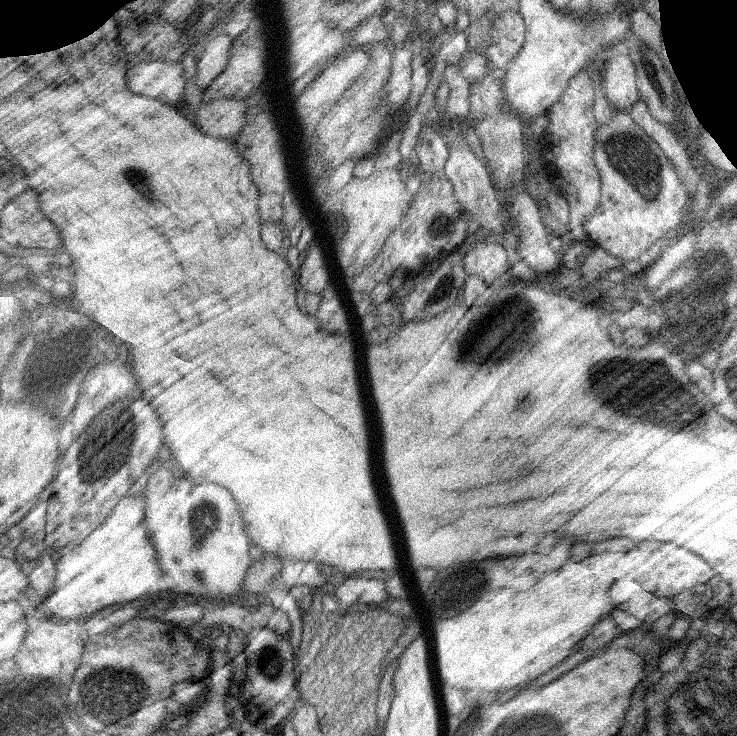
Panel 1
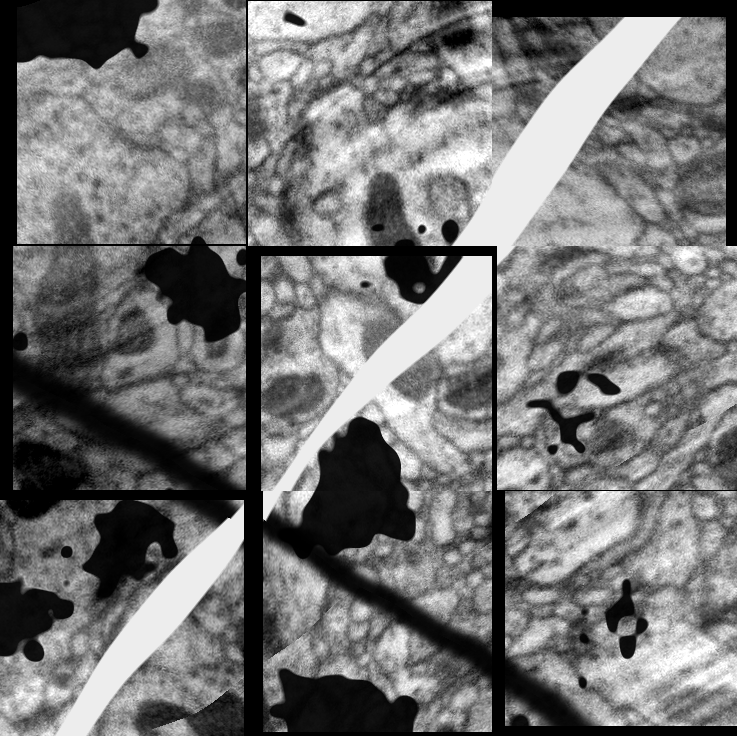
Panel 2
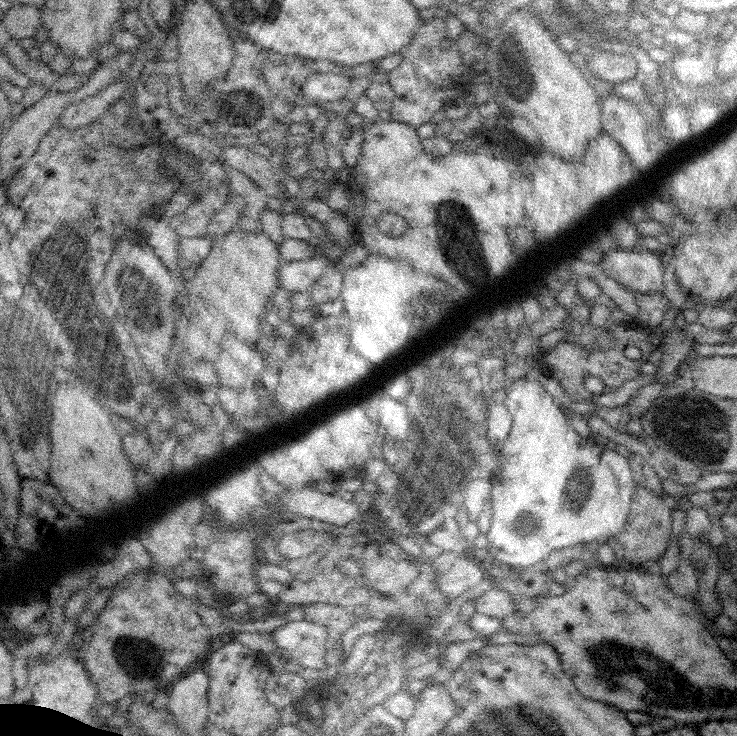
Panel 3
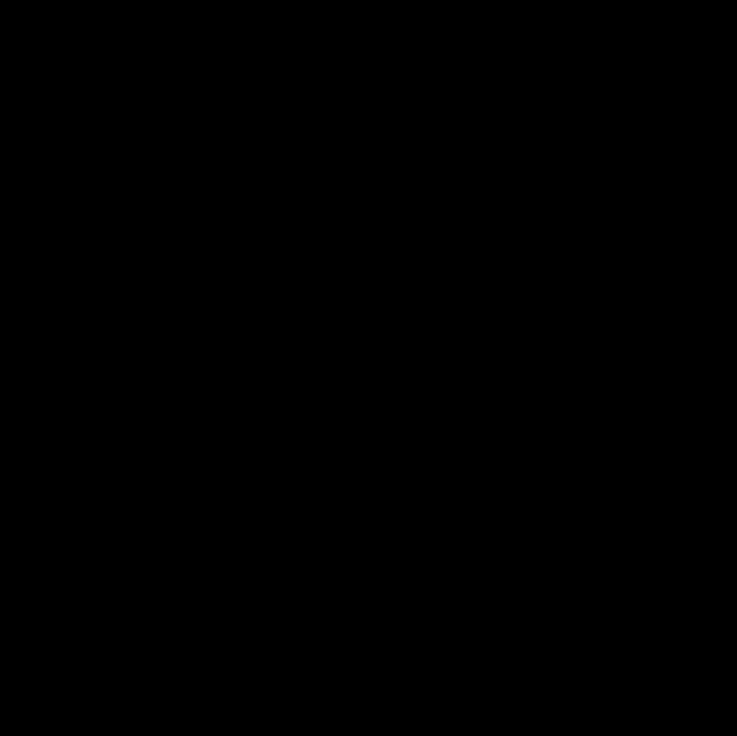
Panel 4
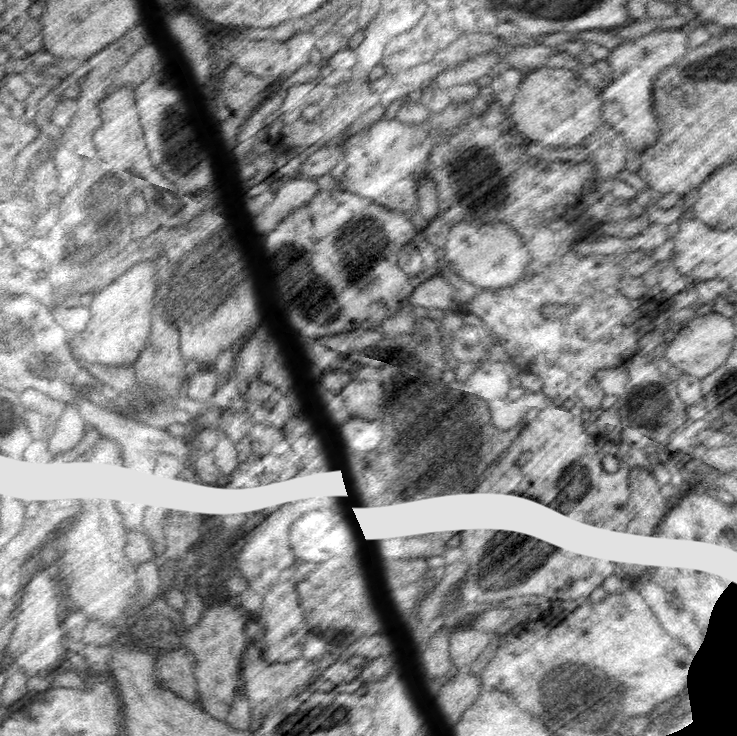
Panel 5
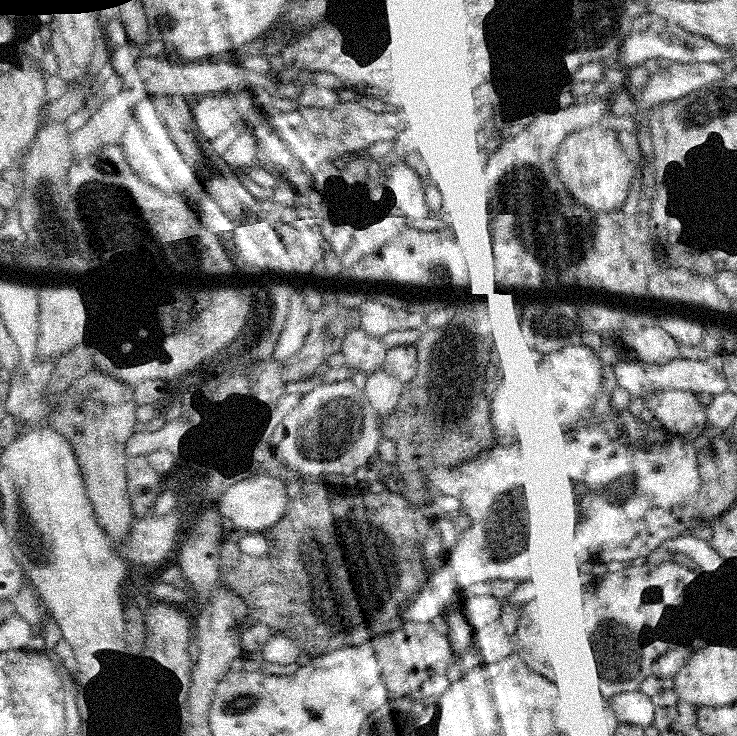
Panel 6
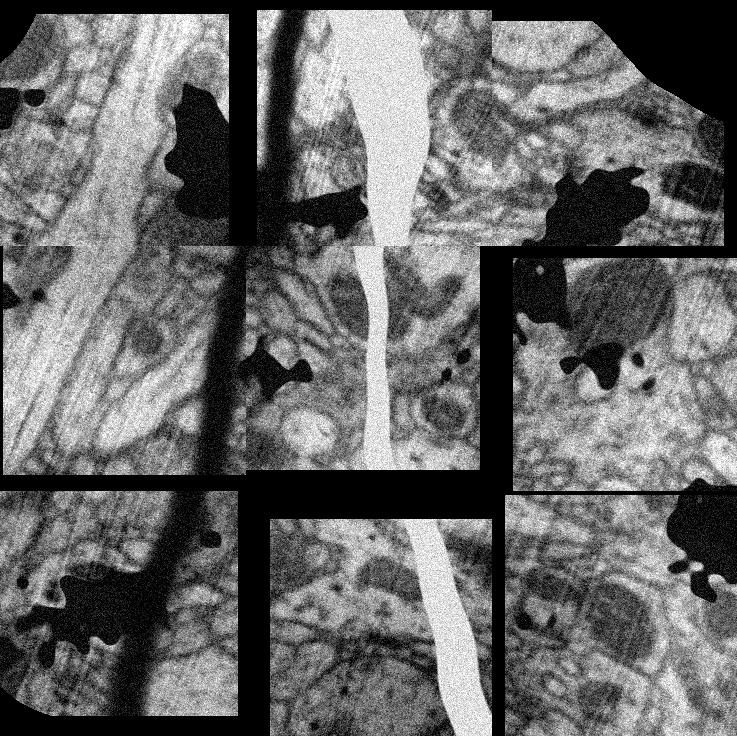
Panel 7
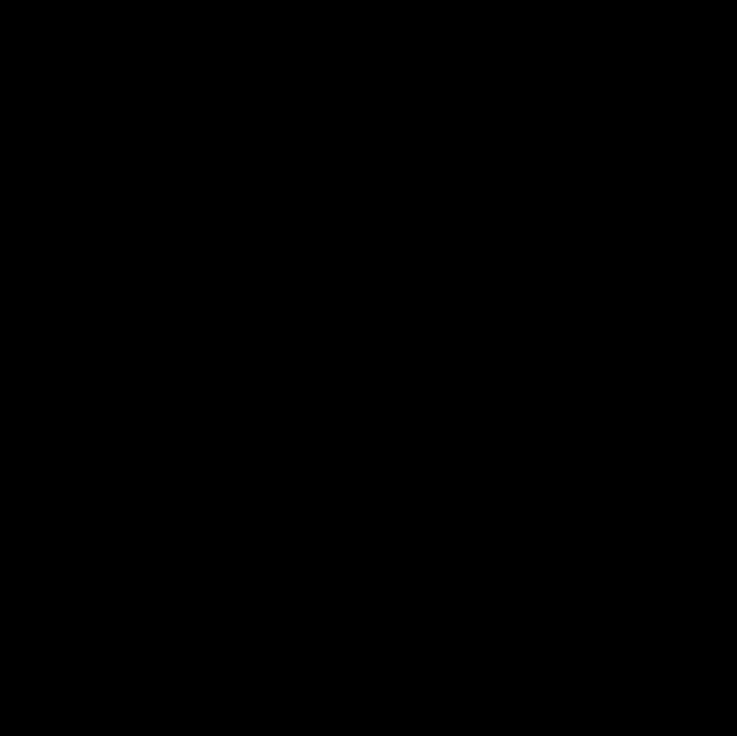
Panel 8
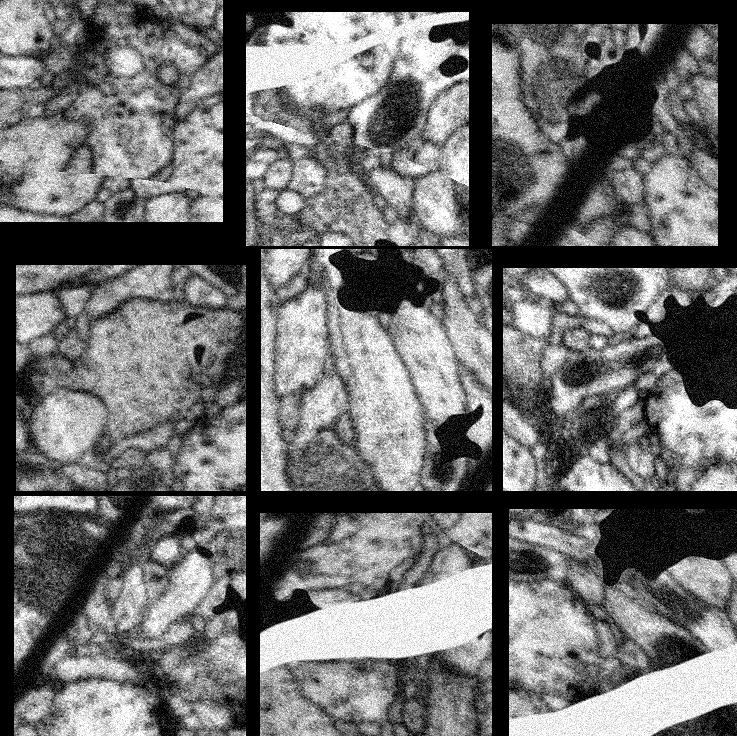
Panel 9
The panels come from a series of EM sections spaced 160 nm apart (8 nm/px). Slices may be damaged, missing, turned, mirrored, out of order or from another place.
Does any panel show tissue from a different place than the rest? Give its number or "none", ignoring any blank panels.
1

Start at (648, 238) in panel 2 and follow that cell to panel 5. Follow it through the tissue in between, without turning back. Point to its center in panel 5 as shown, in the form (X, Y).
(628, 100)

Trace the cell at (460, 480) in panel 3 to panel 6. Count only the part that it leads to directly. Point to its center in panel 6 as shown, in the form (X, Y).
(438, 418)

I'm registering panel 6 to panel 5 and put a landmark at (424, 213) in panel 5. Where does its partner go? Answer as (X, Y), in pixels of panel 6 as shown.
(509, 247)

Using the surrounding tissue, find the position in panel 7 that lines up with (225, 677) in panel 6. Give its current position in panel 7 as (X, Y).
(77, 547)

